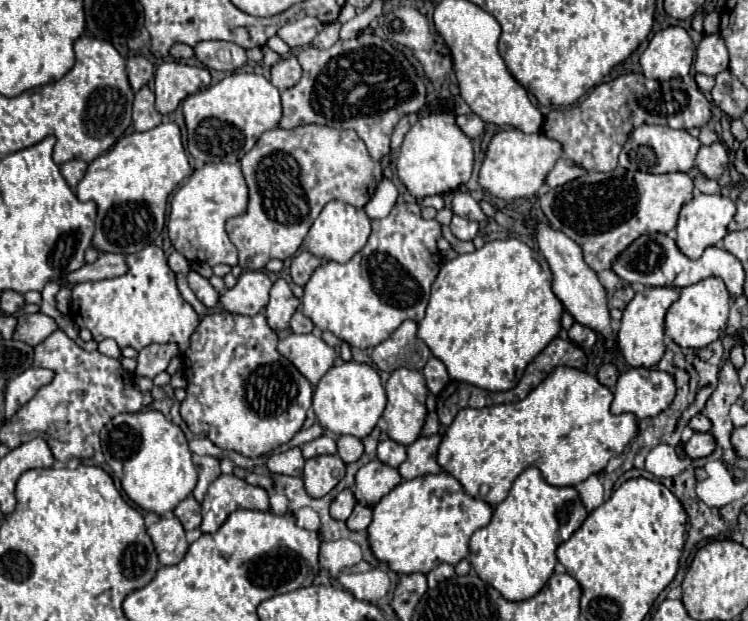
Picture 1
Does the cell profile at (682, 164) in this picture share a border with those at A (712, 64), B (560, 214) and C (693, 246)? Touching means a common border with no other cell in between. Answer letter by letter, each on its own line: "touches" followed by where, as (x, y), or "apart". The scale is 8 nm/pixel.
A: apart
B: touches (651, 173)
C: apart

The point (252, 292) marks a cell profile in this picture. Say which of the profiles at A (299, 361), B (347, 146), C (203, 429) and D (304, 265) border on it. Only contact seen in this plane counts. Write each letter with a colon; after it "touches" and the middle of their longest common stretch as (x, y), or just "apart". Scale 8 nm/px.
A: apart
B: touches (253, 270)
C: touches (239, 313)
D: apart

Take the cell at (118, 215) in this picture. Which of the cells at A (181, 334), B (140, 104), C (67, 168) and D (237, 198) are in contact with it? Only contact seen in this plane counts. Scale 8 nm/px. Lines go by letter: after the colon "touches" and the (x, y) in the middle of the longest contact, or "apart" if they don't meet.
A: touches (139, 250)
B: touches (148, 129)
C: touches (82, 177)
D: touches (180, 185)

